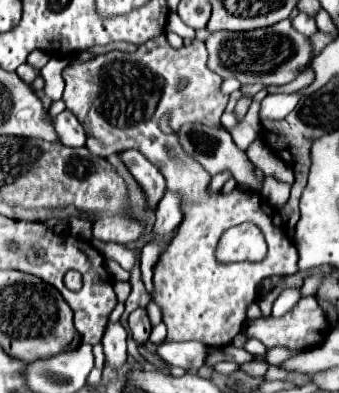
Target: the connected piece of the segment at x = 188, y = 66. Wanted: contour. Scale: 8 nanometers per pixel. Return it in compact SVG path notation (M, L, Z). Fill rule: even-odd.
M161 34L139 46L133 54L111 50L85 64L69 65L63 70L63 102L87 128L89 142L85 146L93 154L107 158L109 154L135 148L161 170L167 188L179 190L181 196L185 196L179 234L155 266L155 290L151 296L163 310L167 340L197 340L205 346L225 348L239 332L243 332L247 308L259 300L261 280L273 274L297 272L297 248L287 240L279 212L271 210L269 204L263 204L261 196L239 190L233 190L227 196L209 196L207 186L211 176L195 160L187 158L175 134L161 132L159 118L165 114L175 122L175 130L185 122L217 128L227 106L227 96L219 92L223 78L207 68L205 44L195 40L183 46L183 50L173 50L169 44L165 46L165 42L165 34ZM177 66L183 66L183 70L177 70ZM181 80L187 82L185 88L179 88ZM241 222L251 222L263 232L269 246L265 260L219 262L215 250L223 232Z

